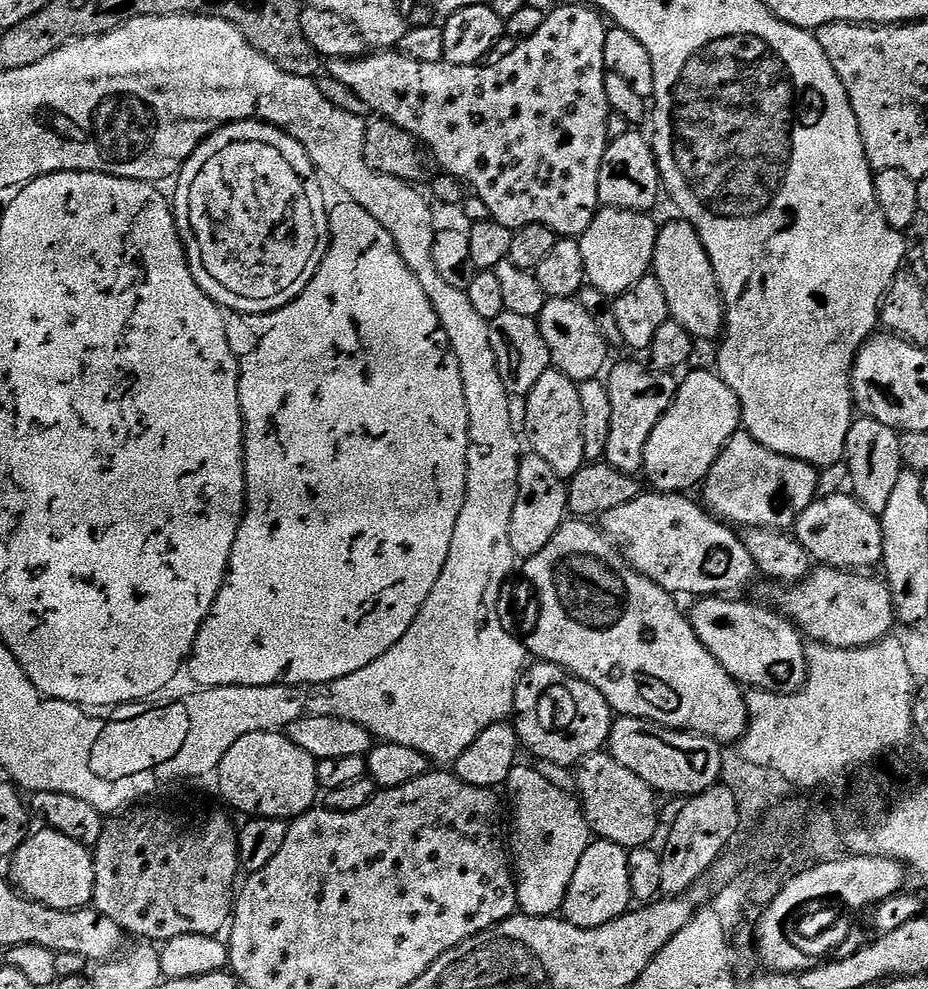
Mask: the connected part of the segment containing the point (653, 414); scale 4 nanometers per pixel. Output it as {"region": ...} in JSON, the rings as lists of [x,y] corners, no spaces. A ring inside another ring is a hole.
{"region":[[[640,364],[611,365],[608,376],[608,396],[606,403],[610,406],[610,434],[604,447],[604,460],[614,470],[627,476],[636,476],[644,470],[644,451],[646,442],[654,426],[666,414],[676,397],[678,380],[675,375],[658,372],[651,367],[643,368]]]}

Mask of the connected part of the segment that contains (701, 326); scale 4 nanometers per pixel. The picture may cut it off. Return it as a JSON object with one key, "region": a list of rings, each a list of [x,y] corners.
{"region":[[[675,218],[669,224],[661,223],[656,233],[656,249],[652,259],[652,272],[658,286],[662,286],[662,294],[666,294],[666,306],[671,319],[692,335],[693,341],[719,341],[725,335],[724,299],[718,286],[718,278],[714,274],[714,266],[706,254],[706,246],[702,246],[702,238],[698,238],[696,227],[683,218]]]}

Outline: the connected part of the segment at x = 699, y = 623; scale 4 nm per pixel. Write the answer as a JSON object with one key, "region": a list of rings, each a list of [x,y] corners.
{"region":[[[700,598],[695,601],[696,609],[690,612],[690,619],[702,646],[714,654],[716,661],[737,684],[779,696],[794,694],[808,681],[805,637],[791,620],[778,612],[736,599],[740,598]]]}

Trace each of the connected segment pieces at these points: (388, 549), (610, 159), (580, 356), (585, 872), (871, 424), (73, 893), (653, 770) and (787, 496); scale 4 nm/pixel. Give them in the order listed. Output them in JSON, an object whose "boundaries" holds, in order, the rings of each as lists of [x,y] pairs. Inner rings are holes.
{"boundaries":[[[[345,199],[345,200],[344,200],[344,201],[343,201],[343,203],[344,203],[344,204],[336,204],[336,205],[335,205],[335,204],[334,204],[334,203],[333,203],[333,204],[332,204],[332,205],[331,205],[331,208],[330,208],[330,211],[329,211],[329,213],[328,213],[328,238],[329,238],[329,242],[328,242],[328,253],[326,253],[326,255],[324,255],[324,257],[323,257],[323,258],[322,258],[322,262],[321,262],[321,263],[320,263],[320,265],[319,265],[319,266],[318,266],[318,270],[317,270],[317,271],[316,271],[316,273],[315,273],[315,274],[314,274],[314,278],[313,278],[313,279],[312,279],[312,280],[311,280],[311,282],[310,282],[310,283],[308,283],[308,285],[307,285],[307,286],[306,286],[306,290],[302,290],[302,294],[298,294],[298,298],[294,298],[294,299],[293,299],[293,300],[292,300],[292,301],[290,301],[290,302],[289,302],[289,304],[287,304],[287,305],[286,305],[286,306],[282,306],[282,307],[281,307],[281,308],[279,308],[279,309],[278,309],[278,310],[274,310],[274,311],[273,311],[273,312],[263,312],[263,313],[262,313],[262,315],[260,315],[260,316],[250,316],[250,315],[247,315],[247,314],[232,314],[232,315],[229,315],[229,316],[228,316],[228,317],[227,317],[227,322],[228,322],[228,325],[227,325],[227,326],[226,326],[226,334],[227,334],[227,335],[228,335],[228,341],[229,341],[229,342],[230,342],[230,350],[231,350],[231,351],[232,351],[232,352],[233,352],[233,353],[234,353],[234,354],[235,354],[235,355],[236,355],[236,359],[237,359],[237,360],[239,360],[239,361],[240,361],[240,385],[239,385],[239,386],[238,386],[238,398],[239,398],[239,399],[240,399],[240,409],[241,409],[241,410],[242,410],[242,418],[243,418],[243,419],[244,419],[244,490],[245,490],[245,493],[246,493],[246,507],[245,507],[245,509],[244,509],[244,521],[243,521],[243,522],[242,522],[242,523],[240,523],[240,529],[239,529],[239,530],[238,530],[238,538],[234,538],[234,550],[233,550],[233,551],[232,551],[232,553],[231,553],[231,554],[230,554],[230,562],[229,562],[229,563],[228,563],[228,573],[227,573],[227,574],[226,574],[226,578],[225,578],[225,579],[224,579],[224,585],[222,585],[222,587],[221,587],[221,588],[220,588],[220,589],[219,589],[219,590],[218,590],[218,598],[217,598],[217,599],[216,599],[216,601],[215,601],[215,602],[214,602],[214,606],[213,606],[213,607],[212,607],[212,609],[211,609],[211,610],[210,610],[210,614],[209,614],[209,615],[208,615],[208,616],[207,616],[207,617],[206,617],[206,619],[204,619],[204,624],[203,624],[203,625],[202,625],[202,627],[201,627],[201,628],[200,628],[200,629],[199,629],[199,630],[198,630],[198,638],[197,638],[197,639],[196,639],[196,641],[195,641],[195,642],[194,642],[194,646],[193,646],[193,647],[192,647],[192,655],[191,655],[191,656],[189,656],[189,658],[188,658],[188,662],[187,662],[187,665],[186,665],[186,672],[189,672],[189,674],[190,674],[190,675],[192,675],[192,680],[193,680],[193,682],[194,682],[194,683],[196,683],[196,684],[197,684],[197,685],[196,685],[196,686],[195,686],[195,687],[196,687],[196,688],[197,688],[197,689],[200,689],[200,690],[203,690],[203,689],[206,689],[206,688],[229,688],[229,687],[230,687],[230,686],[254,686],[254,687],[255,687],[255,688],[269,688],[269,686],[271,686],[271,684],[286,684],[286,685],[289,685],[289,686],[311,686],[311,685],[314,685],[314,684],[329,684],[329,683],[330,683],[330,682],[334,682],[334,681],[335,681],[335,680],[337,680],[337,679],[338,679],[338,678],[346,678],[346,674],[354,674],[354,673],[355,673],[355,672],[357,672],[357,671],[358,671],[358,670],[362,670],[362,669],[363,669],[363,668],[365,668],[365,667],[366,667],[366,666],[370,666],[370,662],[374,662],[374,661],[375,661],[375,660],[377,660],[377,659],[378,659],[378,658],[382,658],[382,654],[386,654],[386,650],[390,650],[390,646],[394,646],[394,645],[395,645],[395,644],[396,644],[396,643],[398,643],[398,641],[400,641],[400,640],[401,640],[401,638],[403,638],[403,637],[404,637],[404,635],[405,635],[405,634],[406,634],[406,630],[410,630],[410,626],[411,626],[411,625],[412,625],[412,623],[413,623],[413,622],[414,622],[414,618],[418,618],[418,610],[422,610],[422,606],[423,606],[423,605],[424,605],[424,603],[425,603],[425,602],[426,602],[426,598],[430,598],[430,590],[434,590],[434,582],[438,582],[438,574],[442,574],[442,566],[446,566],[446,554],[450,554],[450,542],[451,542],[451,541],[452,541],[452,540],[453,540],[453,538],[454,538],[454,530],[455,530],[455,529],[456,529],[456,527],[457,527],[457,526],[458,526],[458,514],[462,514],[462,506],[463,506],[463,505],[464,505],[464,499],[465,499],[465,498],[466,498],[466,482],[467,482],[467,481],[468,481],[468,441],[469,441],[469,438],[468,438],[468,414],[469,414],[469,411],[470,411],[470,410],[469,410],[469,408],[468,408],[468,407],[467,407],[467,406],[466,406],[466,393],[465,393],[465,391],[464,391],[464,390],[463,390],[463,380],[462,380],[462,370],[461,370],[461,369],[460,369],[460,368],[459,368],[459,360],[458,360],[458,358],[457,358],[457,357],[456,357],[456,354],[455,354],[455,352],[454,352],[454,350],[453,350],[453,349],[452,349],[452,346],[451,346],[451,342],[450,342],[450,341],[449,341],[449,340],[448,340],[448,338],[447,338],[447,336],[446,336],[446,331],[445,331],[445,330],[444,330],[444,329],[443,329],[443,328],[442,328],[442,324],[441,324],[441,322],[440,322],[440,321],[439,321],[439,318],[438,318],[438,314],[436,314],[436,313],[435,313],[435,310],[434,310],[434,306],[432,306],[432,305],[431,305],[431,302],[430,302],[430,298],[428,298],[428,297],[427,297],[427,294],[426,294],[426,293],[425,293],[425,291],[424,291],[424,290],[422,290],[422,285],[421,285],[421,283],[420,283],[420,282],[418,282],[418,278],[416,278],[416,277],[415,277],[415,275],[414,275],[414,274],[413,274],[413,273],[412,273],[412,272],[411,272],[411,271],[410,271],[410,270],[409,270],[409,269],[408,269],[408,268],[407,268],[407,264],[406,264],[406,262],[404,262],[404,261],[403,261],[403,258],[402,258],[402,254],[400,254],[400,253],[399,253],[399,252],[398,252],[398,247],[396,247],[396,245],[395,245],[395,244],[394,244],[394,238],[390,238],[390,230],[386,230],[386,229],[385,229],[385,228],[384,228],[384,227],[383,227],[383,226],[382,226],[382,222],[378,222],[378,218],[374,218],[374,214],[370,214],[370,210],[366,210],[366,209],[365,209],[365,208],[363,208],[363,207],[362,207],[362,206],[358,206],[358,205],[357,205],[357,204],[356,204],[356,203],[355,203],[355,202],[353,202],[353,201],[352,201],[352,200],[349,200],[349,199]]],[[[630,130],[622,134],[622,138],[608,141],[608,149],[602,154],[602,166],[598,170],[598,194],[600,203],[606,208],[621,208],[631,212],[651,213],[652,207],[662,200],[662,181],[660,171],[656,165],[656,156],[652,153],[652,146],[647,135],[643,136],[640,130]]],[[[576,298],[570,300],[549,300],[538,317],[542,338],[550,350],[552,367],[577,382],[592,382],[600,371],[605,371],[609,363],[610,345],[598,330],[598,325],[590,318]],[[604,363],[605,368],[604,368]],[[604,368],[604,369],[603,369]]],[[[596,838],[589,843],[586,854],[582,854],[578,862],[578,870],[574,870],[574,878],[570,878],[570,890],[562,909],[563,919],[579,928],[601,928],[633,907],[628,853],[629,849],[609,840]]],[[[867,418],[853,419],[848,435],[846,463],[851,495],[856,497],[863,508],[870,510],[877,518],[890,503],[890,493],[898,483],[898,474],[904,468],[900,453],[900,433],[890,426],[882,426],[882,422]]],[[[41,827],[39,831],[33,831],[28,840],[22,842],[22,846],[18,846],[18,850],[10,857],[10,864],[12,864],[10,883],[12,887],[28,900],[33,900],[54,910],[75,912],[77,908],[89,907],[94,894],[93,853],[87,848],[78,846],[78,842],[72,841],[71,838],[66,838],[66,834],[58,834],[46,827]]],[[[620,716],[613,719],[612,732],[608,736],[607,751],[626,770],[638,774],[657,794],[665,792],[668,796],[687,798],[697,796],[721,783],[720,771],[724,768],[724,756],[721,745],[708,736],[698,736],[691,732],[678,732],[675,728],[662,728],[650,720],[640,720],[637,716]]],[[[746,430],[735,432],[726,442],[722,454],[714,462],[710,474],[703,482],[705,509],[717,520],[729,525],[745,528],[769,528],[771,530],[788,530],[795,525],[796,519],[817,499],[816,487],[820,472],[811,464],[778,454],[762,446]]]]}

